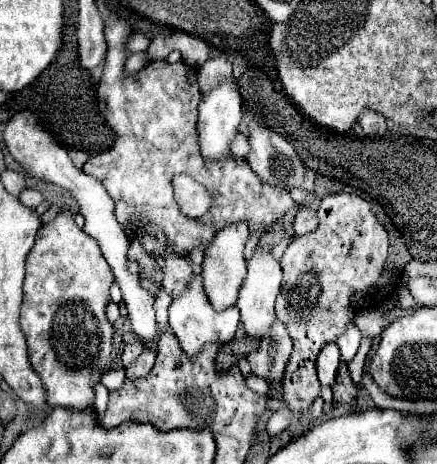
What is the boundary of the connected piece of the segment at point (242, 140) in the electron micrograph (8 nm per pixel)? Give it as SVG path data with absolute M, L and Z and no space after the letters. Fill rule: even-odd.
M237 133L231 141L231 155L233 157L239 157L239 159L245 159L245 155L249 153L249 143L247 143L247 137L243 133Z

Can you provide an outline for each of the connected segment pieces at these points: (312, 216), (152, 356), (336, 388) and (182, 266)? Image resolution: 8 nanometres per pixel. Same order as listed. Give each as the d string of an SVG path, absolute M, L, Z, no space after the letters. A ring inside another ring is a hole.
M299 207L297 217L293 221L293 237L303 237L303 235L315 231L315 227L317 227L317 213L313 209Z
M153 341L153 343L149 343L149 345L145 347L145 351L135 359L133 367L129 365L129 367L125 369L127 377L143 377L143 375L147 375L147 373L153 369L155 359L157 359L157 349L155 349L155 341Z
M341 363L339 365L339 371L337 371L337 379L335 383L331 385L333 389L333 399L335 403L353 403L355 397L357 397L357 385L351 381L349 377L349 369L347 369L347 363Z
M165 253L163 255L163 263L161 263L161 271L163 271L163 281L161 287L171 295L177 297L181 295L181 291L185 289L185 285L189 283L193 269L185 259L179 259L173 253Z

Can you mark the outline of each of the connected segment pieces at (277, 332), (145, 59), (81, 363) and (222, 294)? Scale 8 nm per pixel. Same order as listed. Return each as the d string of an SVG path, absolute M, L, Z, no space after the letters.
M275 321L269 335L261 339L259 347L247 355L251 371L267 381L281 381L291 355L291 345L287 327L281 321Z
M133 53L133 55L129 55L129 59L127 59L127 73L133 73L133 71L139 71L139 69L143 69L147 63L149 63L151 59L149 59L149 55L147 53Z
M63 209L51 223L41 225L33 249L25 263L25 283L23 283L23 303L19 325L27 341L29 363L33 371L41 377L45 397L49 405L55 407L93 407L93 385L99 383L107 359L111 355L113 325L105 317L105 307L111 301L109 289L113 285L113 273L103 259L99 245L83 229L75 225L73 211Z
M233 223L225 229L221 229L213 241L207 245L205 259L201 263L201 275L203 275L203 285L207 299L217 311L223 311L237 301L237 291L245 279L245 243L249 239L249 225L247 223Z

